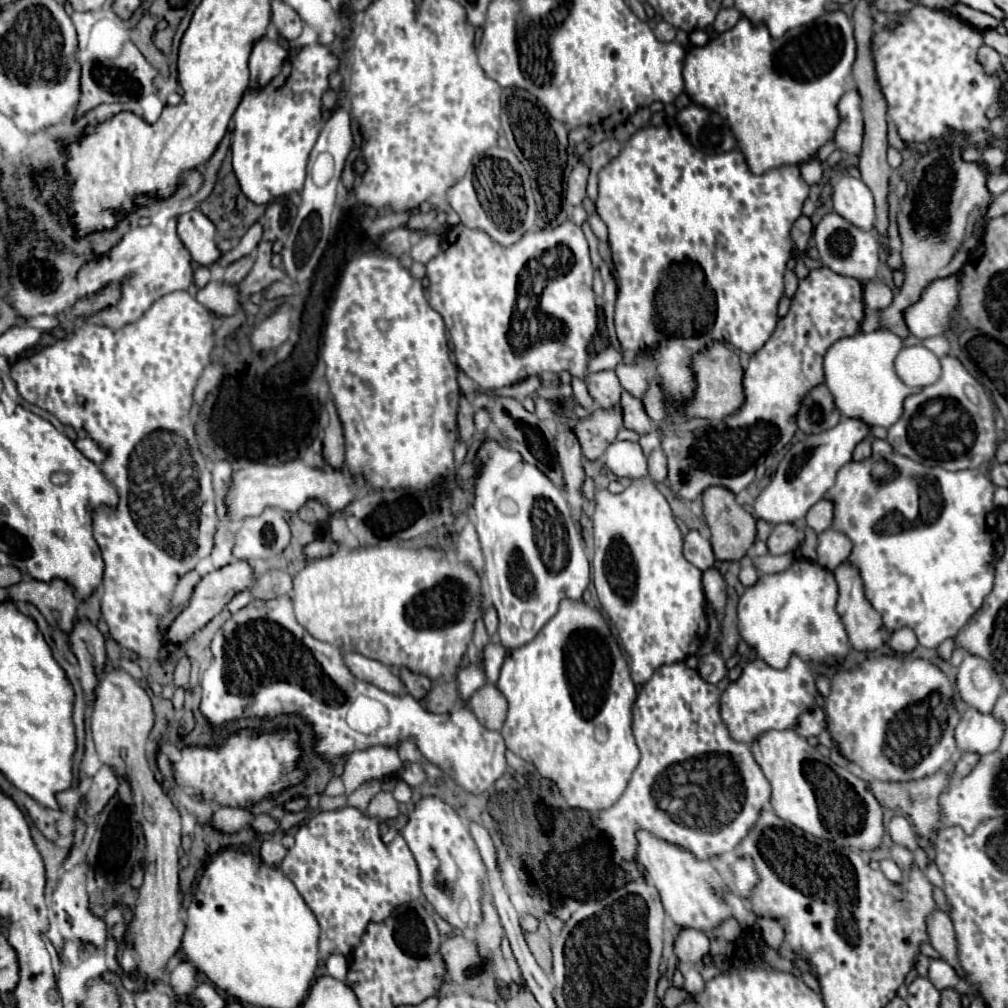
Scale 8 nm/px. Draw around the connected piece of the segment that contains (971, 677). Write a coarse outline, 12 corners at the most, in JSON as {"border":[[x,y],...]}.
{"border":[[965,655],[957,691],[991,713],[1003,685],[985,659]]}

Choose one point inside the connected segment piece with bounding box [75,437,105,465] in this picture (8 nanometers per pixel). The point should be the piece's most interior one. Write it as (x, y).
(87, 446)

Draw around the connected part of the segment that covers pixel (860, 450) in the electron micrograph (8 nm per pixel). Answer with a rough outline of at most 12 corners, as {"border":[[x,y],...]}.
{"border":[[863,439],[853,451],[853,461],[871,455],[871,439]]}

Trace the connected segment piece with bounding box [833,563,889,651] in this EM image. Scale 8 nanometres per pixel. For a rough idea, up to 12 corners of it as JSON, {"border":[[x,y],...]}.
{"border":[[847,563],[833,573],[837,611],[851,647],[875,651],[889,639],[867,603],[859,573]]}

